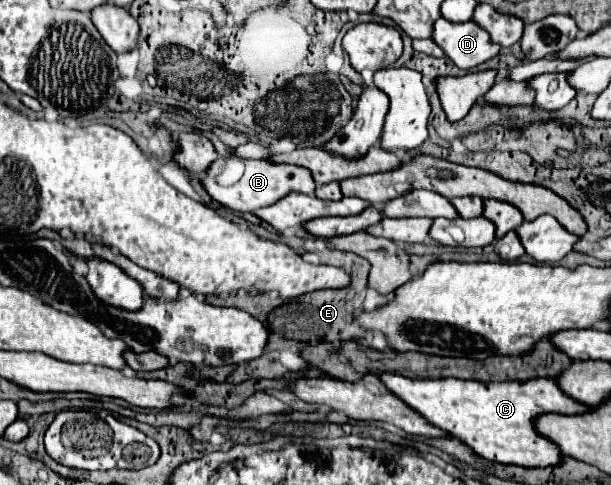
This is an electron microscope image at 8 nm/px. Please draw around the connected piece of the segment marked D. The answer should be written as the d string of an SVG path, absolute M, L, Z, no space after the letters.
M441 18L433 26L433 40L455 62L455 66L465 70L495 58L501 50L501 46L473 20L455 24Z

